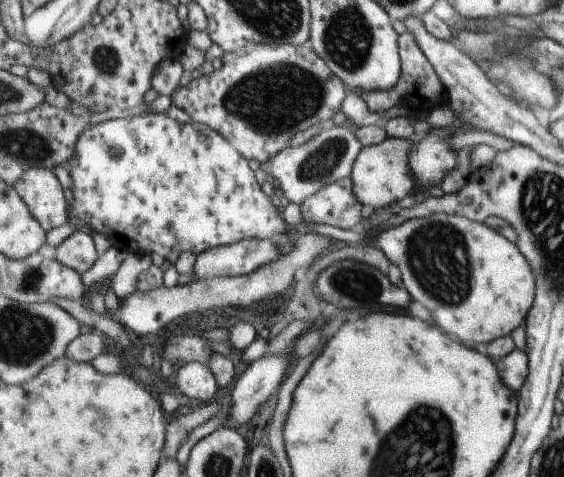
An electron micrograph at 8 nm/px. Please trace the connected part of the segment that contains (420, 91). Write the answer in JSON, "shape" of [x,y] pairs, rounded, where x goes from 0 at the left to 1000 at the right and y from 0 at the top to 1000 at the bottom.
{"shape":[[[720,65],[709,73],[709,113],[715,124],[715,149],[711,149],[711,166],[704,170],[704,178],[697,178],[693,187],[663,187],[656,193],[624,191],[647,212],[654,233],[676,237],[676,233],[697,229],[702,220],[716,220],[732,229],[734,235],[736,231],[757,233],[761,224],[775,220],[794,220],[791,182],[782,170],[780,157],[729,67]]]}

